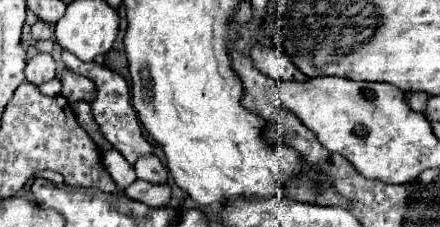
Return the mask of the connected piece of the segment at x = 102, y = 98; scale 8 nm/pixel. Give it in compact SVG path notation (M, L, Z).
M63 52L61 60L63 60L63 64L65 64L69 70L73 70L75 74L93 80L95 90L97 90L97 96L89 102L89 106L91 106L91 112L93 112L95 122L99 124L99 132L113 144L113 148L115 148L119 154L123 154L123 158L125 158L131 166L135 166L135 162L137 162L139 156L153 154L153 146L145 140L143 128L141 128L141 124L139 124L139 120L137 120L137 114L135 114L133 106L131 106L131 96L129 96L127 82L125 82L117 72L113 72L113 70L109 70L109 68L105 68L105 66L99 66L97 62L83 62L83 60L79 60L77 56L71 56L71 52Z

